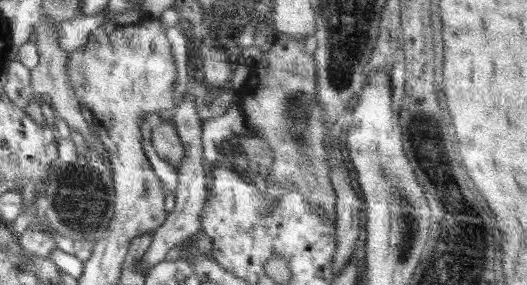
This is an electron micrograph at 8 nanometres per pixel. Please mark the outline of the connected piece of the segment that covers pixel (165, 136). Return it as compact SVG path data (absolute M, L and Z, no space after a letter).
M173 120L154 123L150 144L163 161L168 161L173 167L180 165L184 149Z

